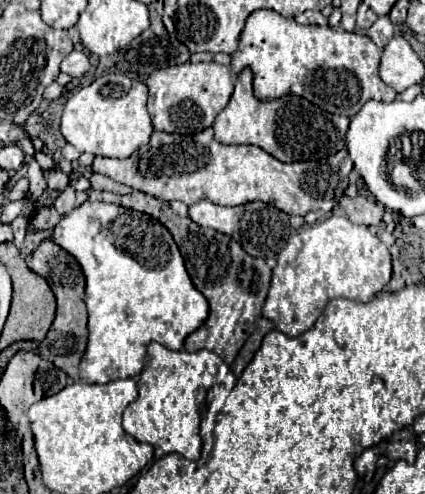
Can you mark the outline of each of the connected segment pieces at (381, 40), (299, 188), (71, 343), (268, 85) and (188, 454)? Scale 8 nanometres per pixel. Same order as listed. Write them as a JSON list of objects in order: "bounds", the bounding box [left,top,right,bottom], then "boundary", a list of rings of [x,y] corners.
[{"bounds":[367,16,393,48],"boundary":[[[379,16],[377,22],[367,30],[367,36],[369,36],[379,48],[385,48],[385,44],[393,38],[393,24],[391,24],[389,16]]]},{"bounds":[93,128,353,216],"boundary":[[[211,128],[195,136],[153,132],[151,142],[125,160],[103,156],[97,156],[93,160],[93,172],[105,174],[115,182],[127,184],[165,202],[181,200],[191,206],[207,198],[221,206],[237,206],[261,200],[291,216],[305,216],[307,212],[317,210],[331,212],[337,208],[349,186],[351,170],[353,162],[347,150],[339,150],[327,160],[319,162],[307,160],[285,164],[259,146],[225,146],[213,138]]]},{"bounds":[27,240,87,380],"boundary":[[[43,240],[37,246],[37,250],[29,256],[27,266],[49,282],[49,286],[57,298],[57,316],[55,316],[55,322],[49,328],[45,340],[39,344],[39,356],[53,362],[57,368],[61,368],[67,376],[71,376],[75,380],[77,366],[79,366],[81,356],[85,354],[85,346],[87,346],[87,310],[85,310],[85,302],[83,302],[85,276],[81,272],[81,266],[69,252],[65,252],[53,240]]]},{"bounds":[231,8,397,116],"boundary":[[[269,8],[255,10],[239,36],[239,46],[231,54],[231,72],[239,74],[243,68],[251,68],[253,72],[253,92],[259,100],[277,100],[285,94],[303,96],[305,100],[313,102],[315,106],[331,112],[331,114],[343,114],[343,116],[355,116],[361,106],[367,100],[381,100],[381,102],[393,102],[397,92],[383,84],[379,78],[379,58],[381,50],[359,32],[345,32],[341,28],[331,26],[303,26],[297,24],[293,18],[285,18],[279,12],[273,12]]]},{"bounds":[123,342,236,460],"boundary":[[[151,342],[147,348],[145,368],[137,380],[139,398],[125,408],[123,428],[135,440],[157,446],[165,454],[177,452],[187,460],[197,460],[201,456],[201,402],[205,402],[205,396],[213,385],[222,384],[232,389],[236,382],[230,365],[211,350],[187,352],[184,342],[182,350],[173,352],[157,342]]]}]

